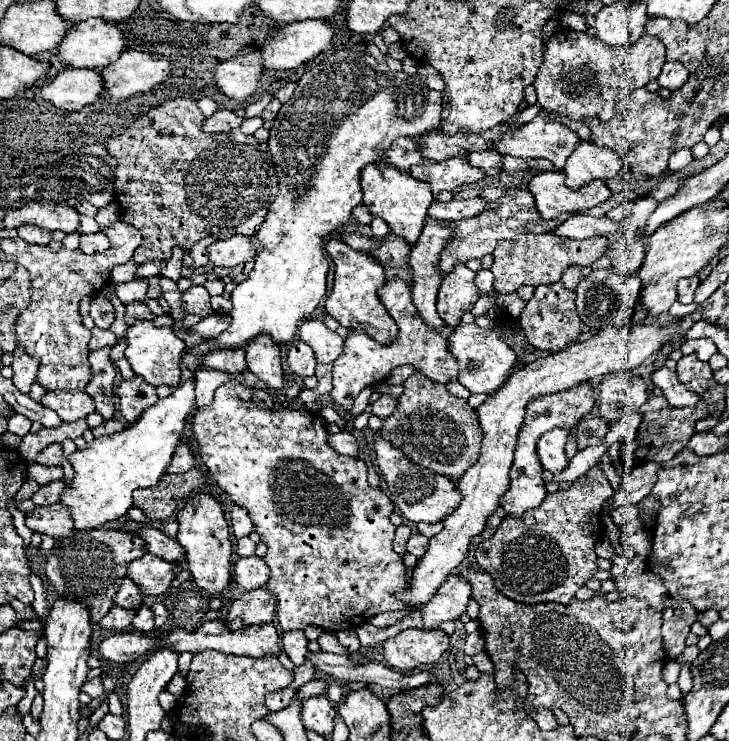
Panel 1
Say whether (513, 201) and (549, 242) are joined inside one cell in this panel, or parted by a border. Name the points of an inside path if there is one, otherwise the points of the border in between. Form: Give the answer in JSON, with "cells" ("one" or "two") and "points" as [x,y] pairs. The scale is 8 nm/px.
{"cells":"two","points":[[492,255],[499,246],[499,243],[514,239],[520,234],[526,232],[544,234],[544,232],[554,231]]}

